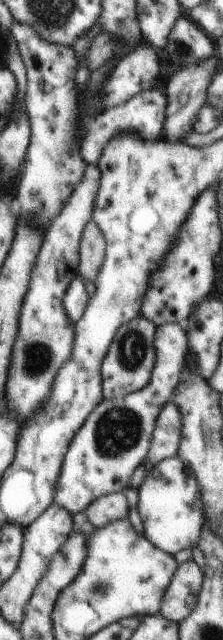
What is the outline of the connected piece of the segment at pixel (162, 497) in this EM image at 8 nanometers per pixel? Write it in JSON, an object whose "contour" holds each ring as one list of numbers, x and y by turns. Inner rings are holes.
{"contour":[[178,456,163,459,144,478,138,497,137,510,144,525,144,537,172,555,182,550,191,551,205,523,203,501,192,470]]}

